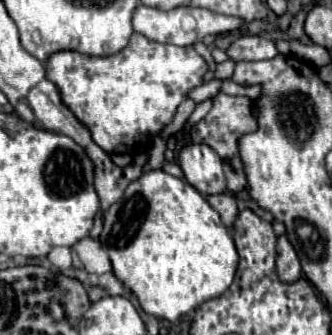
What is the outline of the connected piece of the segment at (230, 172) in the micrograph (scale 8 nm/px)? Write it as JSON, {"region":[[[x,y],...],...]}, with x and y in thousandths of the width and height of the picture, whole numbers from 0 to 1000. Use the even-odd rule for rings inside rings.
{"region":[[[654,281],[630,340],[575,382],[575,424],[636,436],[660,460],[660,472],[672,478],[672,513],[684,531],[684,561],[702,579],[726,573],[744,555],[732,484],[726,484],[720,448],[714,448],[714,418],[720,418],[720,406],[768,394],[768,388],[774,388],[774,358],[756,340],[756,299],[744,287],[690,287],[690,281]]]}

